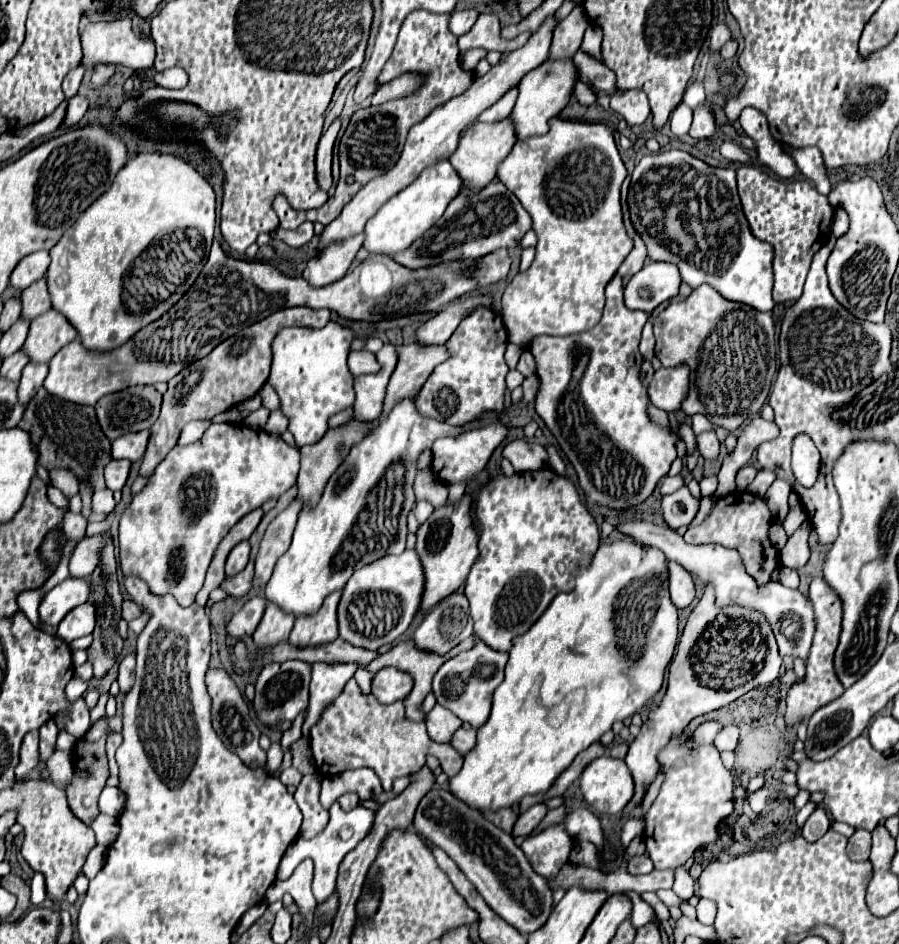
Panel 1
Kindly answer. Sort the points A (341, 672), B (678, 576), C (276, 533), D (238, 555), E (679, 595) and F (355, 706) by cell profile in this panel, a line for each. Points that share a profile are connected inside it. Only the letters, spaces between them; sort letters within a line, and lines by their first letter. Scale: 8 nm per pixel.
A
B E
C
D
F

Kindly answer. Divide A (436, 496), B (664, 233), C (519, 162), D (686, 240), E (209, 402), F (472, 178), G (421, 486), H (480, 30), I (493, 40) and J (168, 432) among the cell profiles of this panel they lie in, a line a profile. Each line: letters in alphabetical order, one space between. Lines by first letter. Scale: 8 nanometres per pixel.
A G
B D
C
E J
F
H I

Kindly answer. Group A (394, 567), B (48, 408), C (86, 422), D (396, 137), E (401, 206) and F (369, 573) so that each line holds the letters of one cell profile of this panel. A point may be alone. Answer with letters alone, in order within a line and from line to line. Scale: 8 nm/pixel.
A F
B C
D
E

